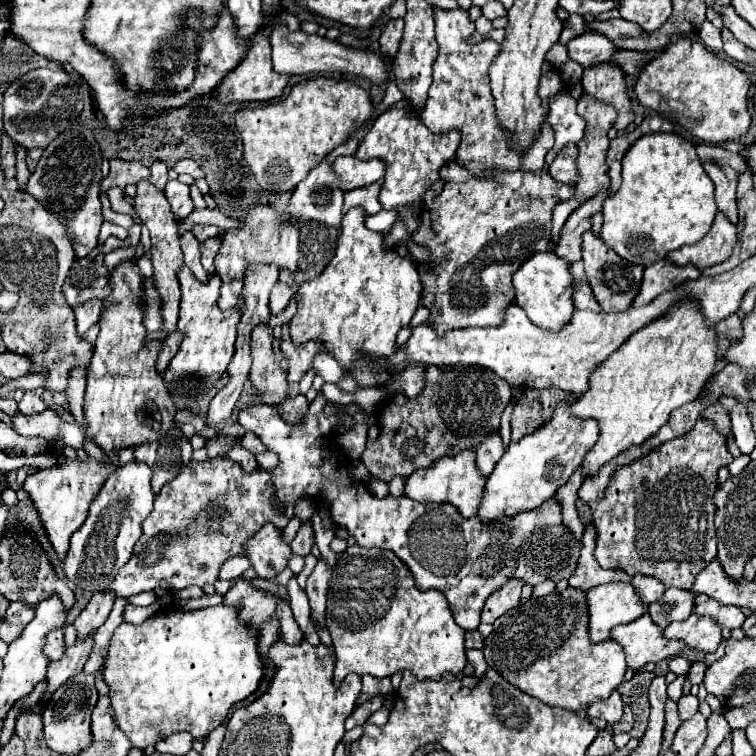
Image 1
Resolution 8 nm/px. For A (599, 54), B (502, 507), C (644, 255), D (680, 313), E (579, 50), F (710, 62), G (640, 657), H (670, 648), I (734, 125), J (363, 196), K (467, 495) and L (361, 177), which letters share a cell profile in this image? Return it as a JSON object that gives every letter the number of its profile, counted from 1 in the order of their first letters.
{"A":1,"B":2,"C":3,"D":4,"E":1,"F":5,"G":6,"H":6,"I":5,"J":7,"K":8,"L":9}

